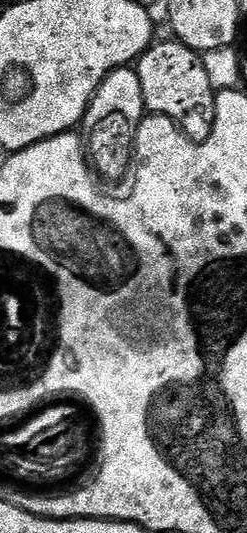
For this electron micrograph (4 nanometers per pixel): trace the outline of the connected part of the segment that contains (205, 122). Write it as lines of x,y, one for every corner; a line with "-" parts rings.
177,38
159,39
138,57
136,71
140,78
140,94
146,103
146,112
165,116
185,135
201,142
214,129
214,97
216,91
208,80
205,62
199,53

